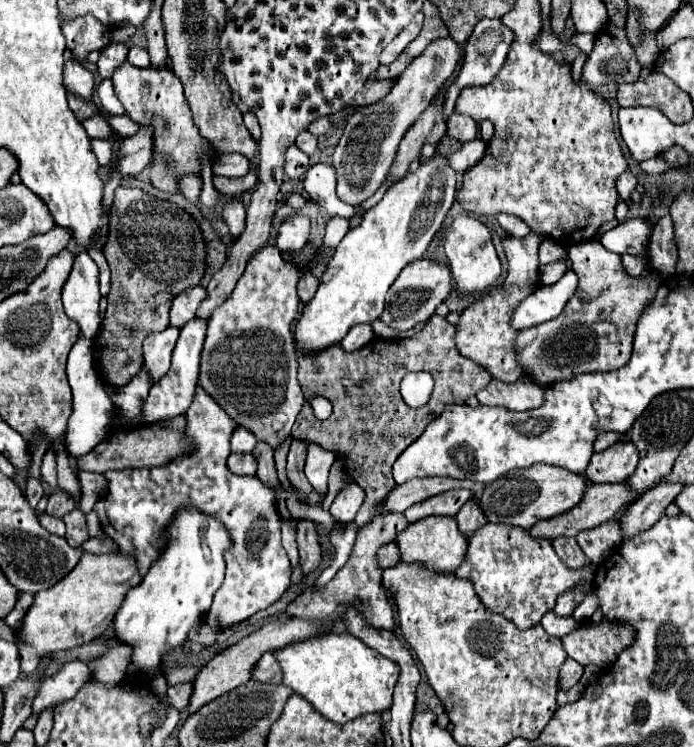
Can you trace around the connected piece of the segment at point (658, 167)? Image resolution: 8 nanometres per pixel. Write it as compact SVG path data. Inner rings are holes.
M662 156L654 158L654 160L646 160L646 162L640 162L640 168L642 172L646 174L662 174L662 172L668 172L668 164L662 160Z

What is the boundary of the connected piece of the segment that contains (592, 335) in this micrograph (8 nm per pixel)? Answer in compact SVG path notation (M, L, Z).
M598 240L572 244L568 258L578 276L578 288L572 300L558 318L518 334L518 360L542 386L570 380L584 372L618 370L628 364L638 320L654 302L660 286L660 278L654 272L646 272L638 278L630 276L620 256L608 252Z

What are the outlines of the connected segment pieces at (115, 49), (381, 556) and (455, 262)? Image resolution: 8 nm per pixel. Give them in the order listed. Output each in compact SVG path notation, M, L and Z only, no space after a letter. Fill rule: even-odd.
M108 44L106 48L102 48L100 60L96 64L102 80L112 78L112 74L126 62L126 52L128 52L126 44Z
M390 542L390 544L382 546L380 552L378 552L378 560L380 560L380 566L382 566L382 568L390 568L390 566L398 564L398 562L400 562L398 544L396 544L396 542Z
M456 216L448 234L444 236L444 252L452 270L456 292L460 296L474 296L488 292L500 278L500 260L492 244L488 228L472 216Z

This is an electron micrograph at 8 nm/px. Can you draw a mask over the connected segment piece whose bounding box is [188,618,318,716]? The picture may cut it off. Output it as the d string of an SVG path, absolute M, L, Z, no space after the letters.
M290 618L286 622L280 622L280 620L272 620L272 622L266 622L260 630L252 632L250 636L242 638L240 642L220 650L214 654L212 660L206 662L206 666L198 672L198 676L194 678L194 690L192 690L192 696L190 696L190 704L188 704L188 716L198 712L204 704L208 704L210 700L214 700L216 696L222 696L226 692L230 692L232 688L238 688L242 684L246 684L250 680L250 672L256 664L256 660L268 652L268 650L276 650L280 646L284 646L286 642L298 642L298 640L304 640L304 638L310 638L318 634L318 626L312 624L312 622L302 622L300 618Z

